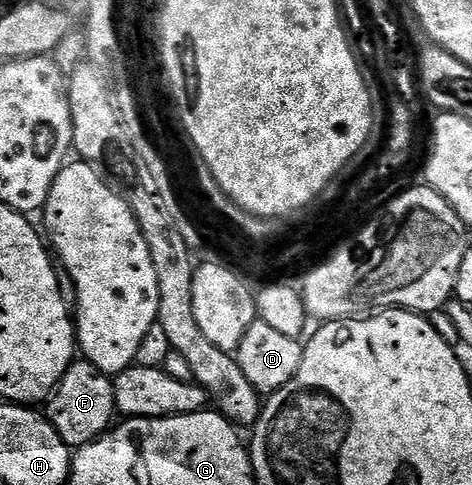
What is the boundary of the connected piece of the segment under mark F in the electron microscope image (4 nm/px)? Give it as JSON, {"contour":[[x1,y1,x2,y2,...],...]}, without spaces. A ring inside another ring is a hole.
{"contour":[[83,358,73,360,46,404,46,415,68,447,79,450,93,444,113,427,117,419,113,377]]}

